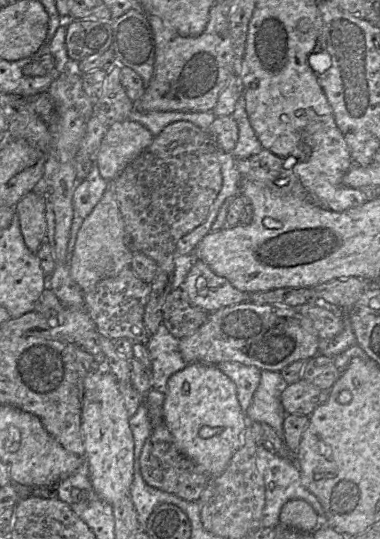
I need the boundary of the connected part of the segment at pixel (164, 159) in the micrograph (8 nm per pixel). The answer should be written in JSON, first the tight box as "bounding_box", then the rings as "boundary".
{"bounding_box":[112,121,221,335],"boundary":[[[188,121],[174,122],[154,137],[152,143],[112,181],[125,230],[134,248],[157,264],[143,318],[150,335],[162,325],[163,306],[173,290],[177,243],[206,221],[221,189],[220,151],[208,131]]]}

